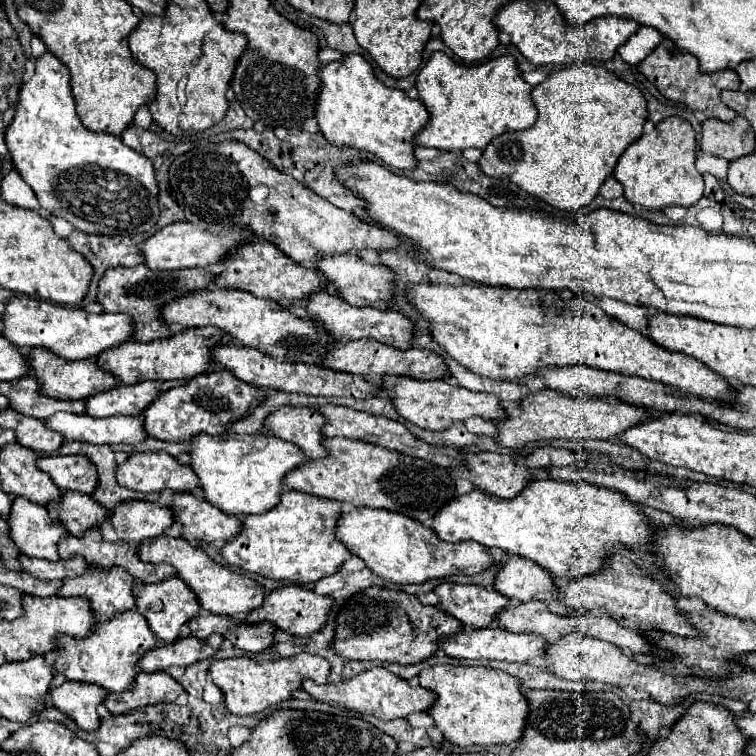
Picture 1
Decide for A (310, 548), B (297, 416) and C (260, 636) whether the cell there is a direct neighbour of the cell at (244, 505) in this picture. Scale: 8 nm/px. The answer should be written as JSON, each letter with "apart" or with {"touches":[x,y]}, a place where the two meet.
{"A":{"touches":[269,509]},"B":{"touches":[288,441]},"C":"apart"}

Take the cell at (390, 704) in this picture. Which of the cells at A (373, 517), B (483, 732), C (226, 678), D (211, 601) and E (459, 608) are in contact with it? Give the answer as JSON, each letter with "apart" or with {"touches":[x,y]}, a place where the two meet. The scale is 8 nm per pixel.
{"A":"apart","B":{"touches":[433,692]},"C":{"touches":[313,680]},"D":"apart","E":"apart"}

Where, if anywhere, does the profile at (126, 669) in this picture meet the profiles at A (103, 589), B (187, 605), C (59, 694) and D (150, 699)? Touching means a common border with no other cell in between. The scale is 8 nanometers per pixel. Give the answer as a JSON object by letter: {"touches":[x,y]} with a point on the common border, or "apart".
{"A":{"touches":[116,615]},"B":{"touches":[148,624]},"C":{"touches":[90,683]},"D":{"touches":[126,689]}}

